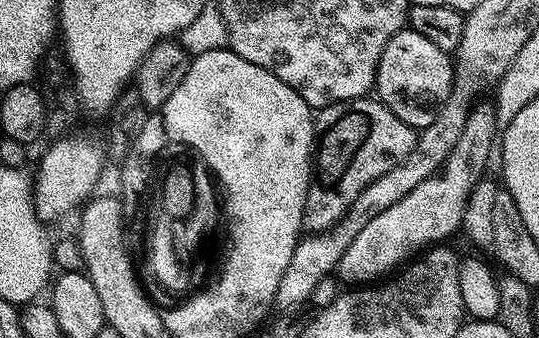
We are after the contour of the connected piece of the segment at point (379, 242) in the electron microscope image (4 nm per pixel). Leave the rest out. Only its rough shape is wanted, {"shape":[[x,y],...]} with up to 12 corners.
{"shape":[[471,108],[442,170],[378,213],[342,253],[344,285],[372,285],[448,241],[498,143]]}

